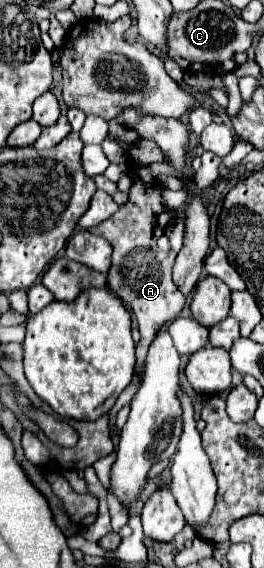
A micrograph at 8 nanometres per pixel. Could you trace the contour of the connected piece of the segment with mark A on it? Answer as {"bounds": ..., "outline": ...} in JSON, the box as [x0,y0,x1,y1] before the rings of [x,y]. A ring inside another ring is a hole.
{"bounds":[91,176,185,382],"outline":[[[133,176],[133,184],[129,190],[129,200],[115,212],[109,220],[101,222],[97,228],[91,228],[93,234],[103,236],[113,246],[113,262],[107,272],[107,286],[117,292],[117,296],[135,312],[141,332],[141,344],[136,347],[135,374],[132,382],[139,380],[138,373],[141,370],[141,362],[145,360],[147,348],[157,336],[157,332],[177,318],[177,314],[183,310],[185,296],[177,290],[177,286],[171,280],[171,268],[175,262],[175,252],[161,252],[157,248],[157,240],[165,228],[177,218],[179,210],[171,210],[163,202],[163,182],[153,178],[151,182],[143,182],[139,176]]]}

